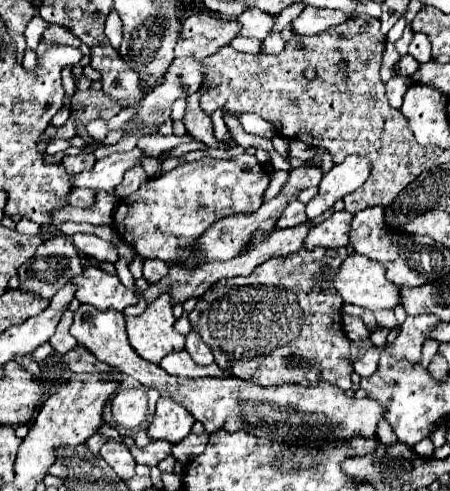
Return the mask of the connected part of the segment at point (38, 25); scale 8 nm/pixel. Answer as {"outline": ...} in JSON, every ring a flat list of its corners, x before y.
{"outline":[[35,16,31,22,29,22,29,26,27,26,27,30,25,30,25,38,27,38,27,48,37,48,37,44,39,44,39,40,41,40,41,36,45,32,45,28,49,26,49,22,46,22,41,18,41,16]]}

